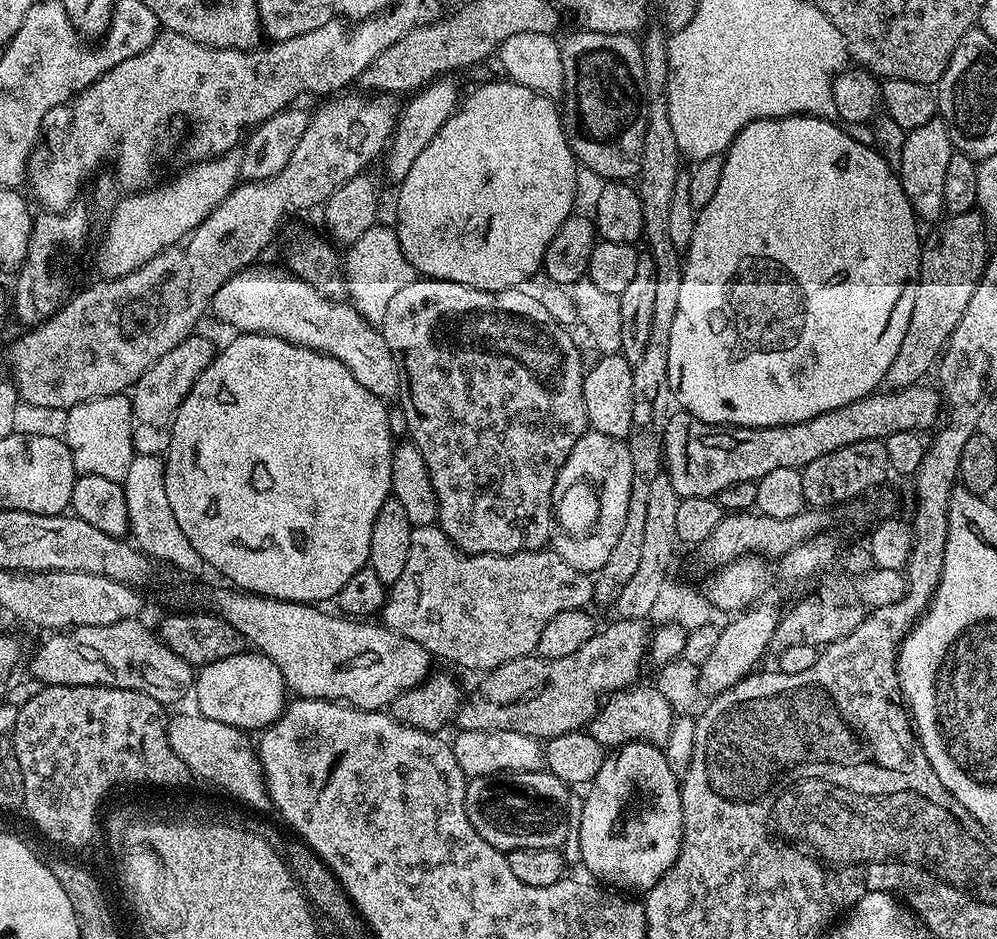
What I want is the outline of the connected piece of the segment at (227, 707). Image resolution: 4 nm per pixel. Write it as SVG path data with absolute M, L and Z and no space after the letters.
M245 650L230 658L210 662L194 676L198 712L248 734L259 733L275 724L286 707L284 692L286 685L278 666L274 666L274 662L270 662L270 658L263 656L259 650Z

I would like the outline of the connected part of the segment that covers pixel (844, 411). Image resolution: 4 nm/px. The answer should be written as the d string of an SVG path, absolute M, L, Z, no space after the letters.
M923 383L915 384L912 388L902 388L899 390L877 390L870 396L863 396L860 400L850 402L846 406L838 406L838 410L826 410L826 414L818 414L814 418L810 418L806 422L794 422L786 426L770 426L769 428L737 428L727 424L707 424L698 418L694 418L689 412L683 410L673 411L666 422L666 434L664 435L664 467L668 480L672 484L672 489L680 495L686 496L715 496L722 490L726 490L726 486L734 486L734 482L750 482L758 481L766 474L770 474L770 470L786 470L787 468L803 469L810 462L814 462L814 458L823 458L825 454L834 454L834 450L838 450L842 446L850 446L854 442L862 442L863 440L885 440L890 434L898 434L899 432L919 432L927 433L929 430L937 427L938 421L942 416L942 396L935 387L924 388Z

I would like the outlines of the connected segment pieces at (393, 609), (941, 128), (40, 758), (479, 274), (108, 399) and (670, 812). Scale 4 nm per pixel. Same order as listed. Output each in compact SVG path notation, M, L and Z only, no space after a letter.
M427 524L412 529L410 534L410 558L406 558L406 566L402 569L402 578L398 578L398 582L394 582L387 589L382 609L382 623L391 632L402 634L402 638L410 638L410 642L418 642L418 646L422 646L428 651L429 657L441 656L442 659L449 660L450 663L457 664L460 668L469 668L472 672L487 674L493 668L502 666L514 658L533 655L546 622L550 622L550 618L554 618L554 614L558 614L562 610L574 610L575 608L587 609L593 603L592 582L593 577L589 573L574 570L574 566L570 566L570 562L566 562L560 557L559 551L519 552L509 556L491 556L490 554L469 556L468 553L457 548L456 543L441 530L439 524Z
M942 118L926 122L924 126L918 126L905 135L898 161L898 175L902 190L912 203L912 211L921 221L936 222L945 215L946 165L950 163L953 151L948 127Z
M50 684L39 689L24 705L20 708L20 713L16 716L16 725L10 729L12 745L14 746L14 754L18 754L18 766L22 766L22 786L24 787L24 807L23 811L28 812L28 816L32 819L32 824L48 839L53 845L57 845L59 840L67 840L71 848L76 842L84 842L88 838L88 834L82 834L84 830L88 830L88 826L92 828L92 816L95 815L97 800L104 794L105 789L112 783L112 780L148 780L156 781L157 784L170 784L174 788L187 785L190 779L189 768L171 749L168 741L168 722L169 717L164 716L166 712L165 705L158 703L154 698L150 698L146 694L142 694L138 690L126 690L125 688L103 688L97 684L90 686L62 686L61 684Z
M499 78L493 84L484 84L472 93L463 97L462 103L457 107L456 113L449 118L446 126L434 134L430 146L418 154L414 166L410 166L410 174L399 181L400 197L396 200L396 224L394 231L398 242L402 246L402 254L414 266L414 270L421 277L430 280L445 280L458 282L462 286L470 286L487 292L504 292L508 288L520 288L523 280L531 281L541 271L546 254L546 246L550 246L550 238L558 234L558 226L566 222L568 216L573 215L572 203L576 200L576 168L578 161L572 154L572 147L564 133L562 112L556 108L549 97L538 94L521 84L513 84L507 78Z
M127 395L103 396L75 404L67 409L64 445L74 458L74 466L81 476L99 474L102 478L124 481L126 470L134 455L132 447L132 401Z
M642 740L620 745L605 755L602 770L587 792L579 831L580 864L588 867L601 885L628 894L649 892L674 866L682 842L680 780L670 770L663 751Z

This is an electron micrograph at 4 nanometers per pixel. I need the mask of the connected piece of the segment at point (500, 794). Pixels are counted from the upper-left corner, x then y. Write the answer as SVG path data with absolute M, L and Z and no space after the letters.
M550 771L497 772L494 776L473 776L467 781L464 805L470 826L505 854L523 848L560 848L567 834L567 800L569 785L564 784Z

